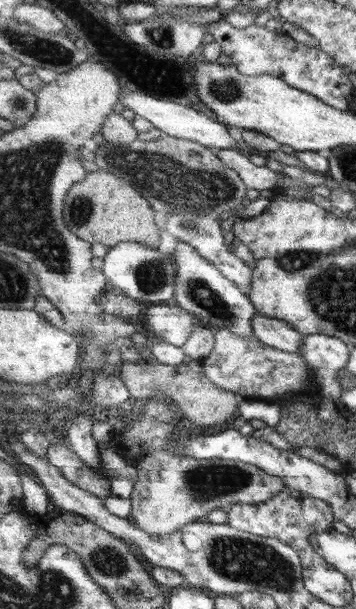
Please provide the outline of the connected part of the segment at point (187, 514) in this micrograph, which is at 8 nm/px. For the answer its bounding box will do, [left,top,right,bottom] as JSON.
[131,452,286,537]

